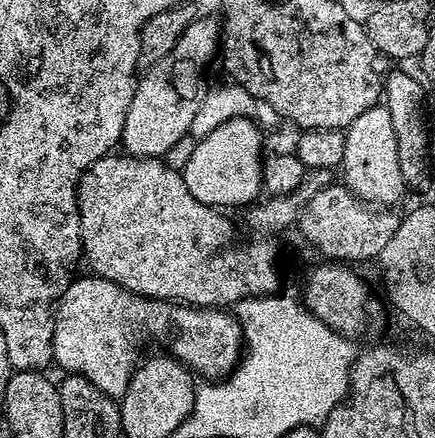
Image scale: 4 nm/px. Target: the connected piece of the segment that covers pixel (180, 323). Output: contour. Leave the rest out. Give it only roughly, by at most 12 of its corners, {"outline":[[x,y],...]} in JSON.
{"outline":[[77,275],[52,358],[123,397],[147,340],[200,378],[241,362],[231,311]]}

